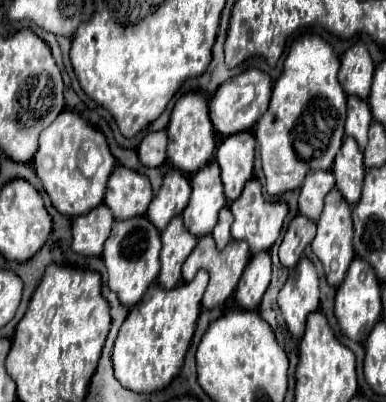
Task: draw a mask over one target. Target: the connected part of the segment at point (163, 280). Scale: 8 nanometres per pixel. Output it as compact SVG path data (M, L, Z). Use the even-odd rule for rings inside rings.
M180 215L170 219L168 227L160 233L160 237L162 237L162 253L160 253L162 267L160 267L158 283L166 289L172 289L174 285L180 283L182 263L196 247L198 237L184 227Z

